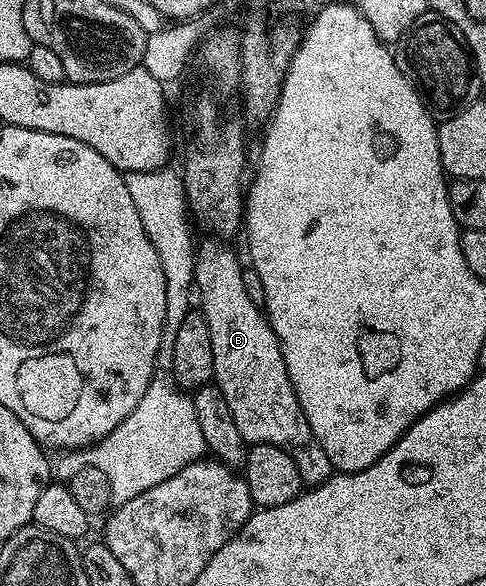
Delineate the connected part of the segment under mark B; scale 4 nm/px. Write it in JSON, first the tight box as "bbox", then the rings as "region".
{"bbox":[193,239,335,486],"region":[[[209,239],[213,241],[205,241],[196,246],[195,271],[193,272],[193,284],[195,286],[196,296],[201,297],[201,305],[199,305],[200,313],[207,319],[207,331],[211,331],[211,351],[213,352],[213,381],[219,387],[219,391],[223,391],[223,395],[227,398],[227,407],[231,407],[231,415],[235,415],[235,424],[239,427],[239,435],[243,435],[243,439],[250,446],[254,445],[274,445],[283,451],[287,451],[287,455],[291,455],[291,459],[295,459],[295,465],[299,467],[299,475],[302,482],[306,486],[321,485],[328,477],[333,476],[335,470],[331,459],[327,459],[327,451],[323,451],[323,447],[317,441],[317,436],[311,431],[311,423],[307,423],[307,415],[303,415],[303,407],[299,407],[299,399],[295,395],[295,387],[291,383],[291,379],[287,373],[287,363],[283,361],[283,351],[279,347],[279,339],[275,335],[275,331],[269,325],[269,318],[265,316],[262,306],[251,303],[251,299],[247,296],[247,290],[243,288],[243,275],[241,270],[243,262],[228,249],[226,242],[221,239]]]}

